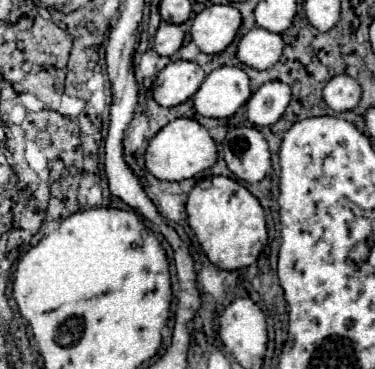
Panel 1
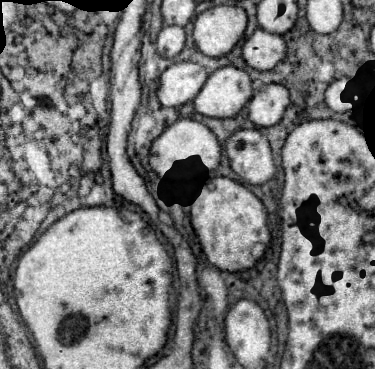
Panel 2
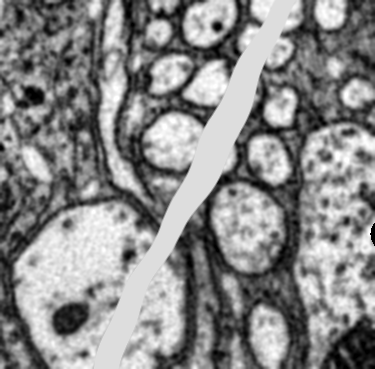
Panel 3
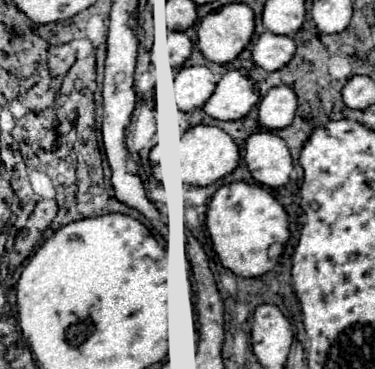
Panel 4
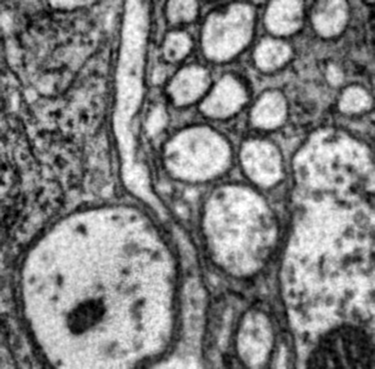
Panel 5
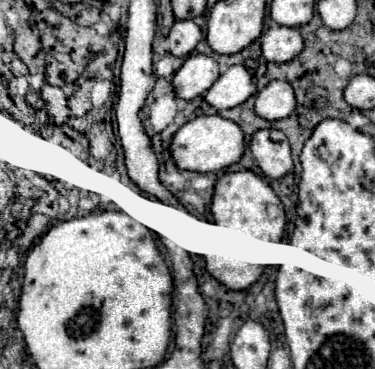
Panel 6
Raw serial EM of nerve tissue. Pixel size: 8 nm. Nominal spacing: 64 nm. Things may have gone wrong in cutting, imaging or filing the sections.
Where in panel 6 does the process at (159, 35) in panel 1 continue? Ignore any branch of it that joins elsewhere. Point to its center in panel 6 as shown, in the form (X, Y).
(185, 36)

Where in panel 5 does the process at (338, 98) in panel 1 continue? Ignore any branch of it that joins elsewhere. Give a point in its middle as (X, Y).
(356, 100)

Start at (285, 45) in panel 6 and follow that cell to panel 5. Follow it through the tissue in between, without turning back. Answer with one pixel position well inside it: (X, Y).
(270, 55)

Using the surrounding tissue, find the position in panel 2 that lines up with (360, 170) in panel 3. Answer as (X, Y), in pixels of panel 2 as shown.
(346, 171)

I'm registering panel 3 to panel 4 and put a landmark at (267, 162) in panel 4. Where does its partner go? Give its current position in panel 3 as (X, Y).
(271, 164)

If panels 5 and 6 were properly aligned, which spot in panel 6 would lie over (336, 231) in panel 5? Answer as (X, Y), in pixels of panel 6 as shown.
(338, 227)

